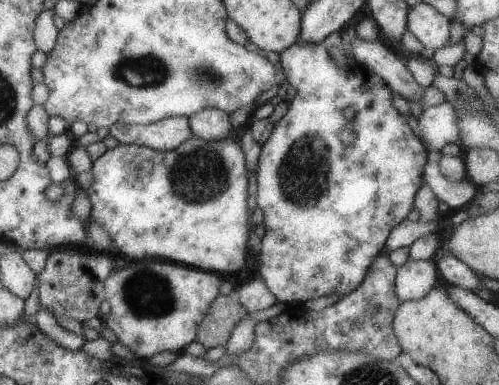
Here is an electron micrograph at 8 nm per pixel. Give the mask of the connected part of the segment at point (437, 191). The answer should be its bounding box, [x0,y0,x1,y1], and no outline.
[421,141,481,209]

